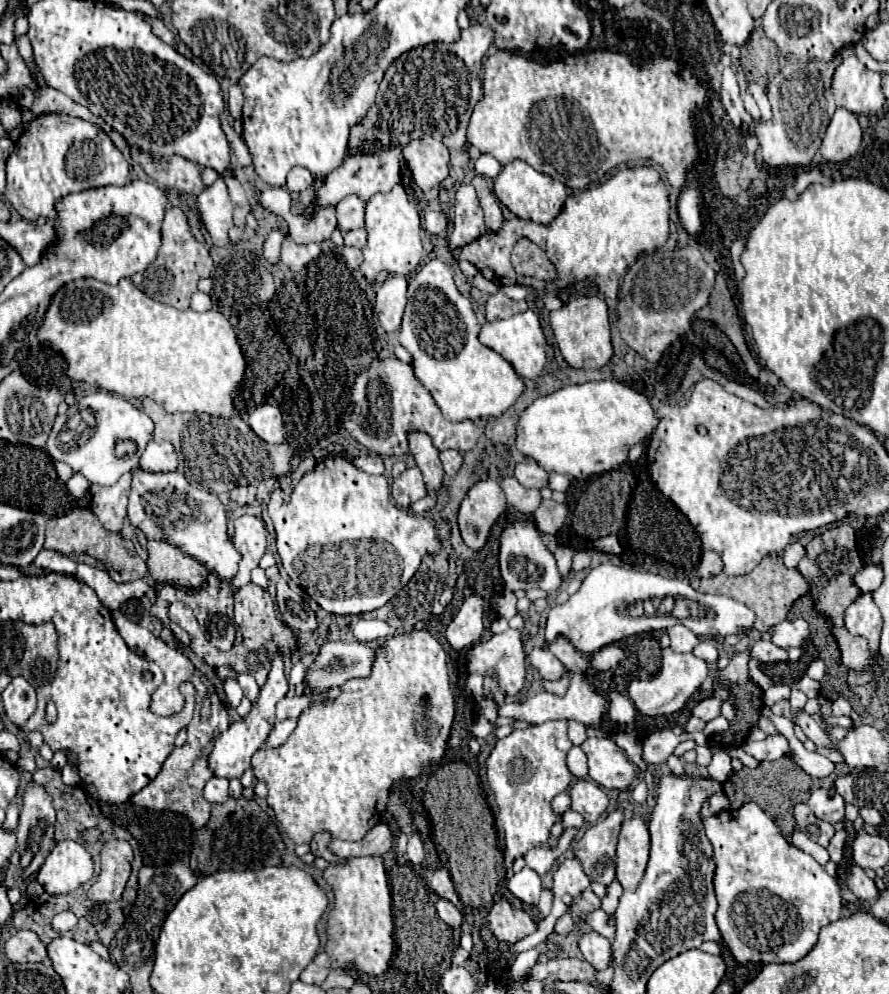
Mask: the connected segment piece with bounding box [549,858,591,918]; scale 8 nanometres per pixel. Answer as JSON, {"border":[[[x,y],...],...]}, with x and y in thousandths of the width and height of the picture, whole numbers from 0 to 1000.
{"border":[[[638,863],[633,867],[627,869],[627,873],[622,875],[622,892],[623,899],[620,922],[629,922],[637,918],[636,909],[632,906],[633,899],[642,899],[645,903],[651,901],[656,895],[663,893],[663,883],[658,881],[654,869],[647,863]]]}

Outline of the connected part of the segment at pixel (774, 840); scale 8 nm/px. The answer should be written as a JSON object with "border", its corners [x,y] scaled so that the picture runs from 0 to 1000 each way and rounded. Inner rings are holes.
{"border":[[[838,807],[829,815],[813,815],[798,823],[791,823],[793,841],[802,851],[802,865],[804,865],[804,901],[809,907],[804,926],[809,938],[813,942],[816,952],[822,956],[829,968],[897,968],[910,960],[910,956],[919,950],[919,940],[926,932],[946,924],[946,899],[944,891],[937,881],[928,877],[928,873],[915,865],[908,857],[888,849],[874,829],[849,809]],[[856,926],[865,926],[865,934],[856,930]]]}

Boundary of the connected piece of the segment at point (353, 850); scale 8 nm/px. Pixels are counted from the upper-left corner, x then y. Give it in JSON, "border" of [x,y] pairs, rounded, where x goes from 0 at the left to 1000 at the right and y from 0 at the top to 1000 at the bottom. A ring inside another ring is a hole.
{"border":[[[424,829],[422,833],[417,833],[408,845],[402,847],[386,847],[386,845],[372,845],[370,847],[370,855],[379,861],[431,861],[433,857],[438,857],[438,853],[442,851],[442,843],[440,843],[440,835],[435,829]]]}

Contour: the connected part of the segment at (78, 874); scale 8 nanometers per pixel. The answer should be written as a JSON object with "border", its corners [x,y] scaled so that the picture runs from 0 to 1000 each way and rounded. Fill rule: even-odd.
{"border":[[[82,845],[64,847],[42,877],[42,887],[53,899],[75,899],[105,881],[105,865],[93,849]]]}

